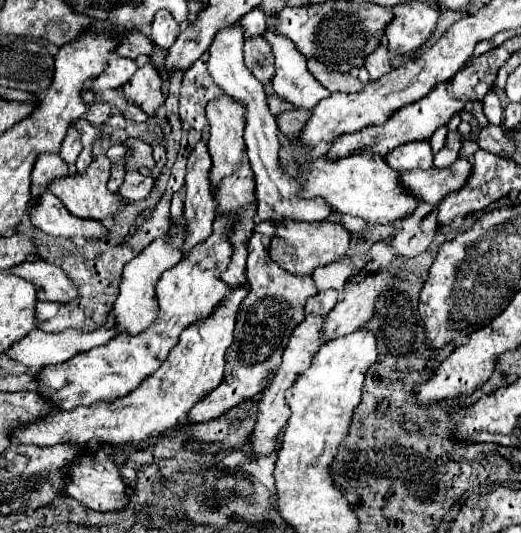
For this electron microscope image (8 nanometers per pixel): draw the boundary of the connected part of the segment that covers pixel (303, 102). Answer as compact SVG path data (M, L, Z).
M267 28L263 38L275 56L275 76L271 84L281 98L293 106L311 110L319 100L329 96L329 92L307 70L307 58L295 48L295 44L291 44L291 40L287 40L287 36L279 34L275 28Z

